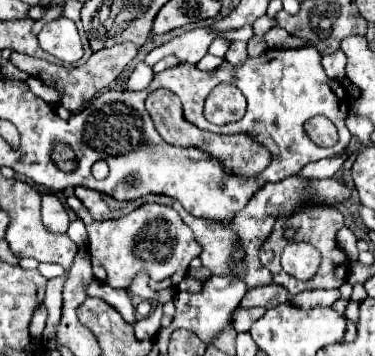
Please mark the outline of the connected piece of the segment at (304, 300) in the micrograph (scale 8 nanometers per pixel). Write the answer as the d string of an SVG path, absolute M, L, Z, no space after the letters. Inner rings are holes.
M307 290L297 296L293 296L293 302L301 308L313 308L313 306L331 306L335 300L339 300L339 290Z

